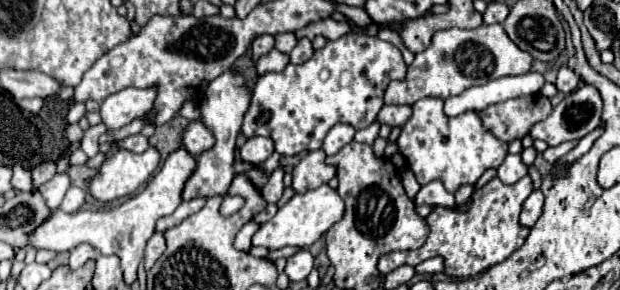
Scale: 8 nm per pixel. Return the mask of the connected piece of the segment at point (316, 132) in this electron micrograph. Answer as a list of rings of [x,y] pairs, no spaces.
[[[346,33],[336,41],[328,41],[306,63],[288,63],[280,73],[260,75],[244,115],[242,135],[246,139],[256,135],[270,137],[274,151],[282,157],[316,151],[336,123],[348,123],[354,129],[374,123],[384,105],[384,89],[392,79],[406,79],[406,63],[400,49],[378,37]]]

